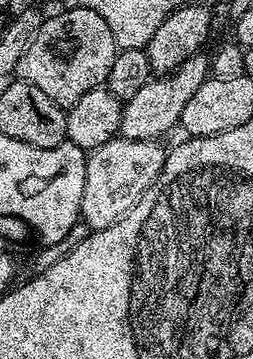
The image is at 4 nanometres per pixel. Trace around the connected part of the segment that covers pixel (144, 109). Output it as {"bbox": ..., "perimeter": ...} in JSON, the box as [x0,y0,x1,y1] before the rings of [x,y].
{"bbox":[119,55,210,141],"perimeter":[[[197,55],[186,59],[173,73],[153,76],[135,95],[130,95],[128,101],[123,102],[122,123],[119,136],[135,141],[155,141],[163,138],[163,133],[168,133],[179,126],[182,111],[186,102],[202,87],[202,83],[210,76],[210,61],[207,56]]]}

